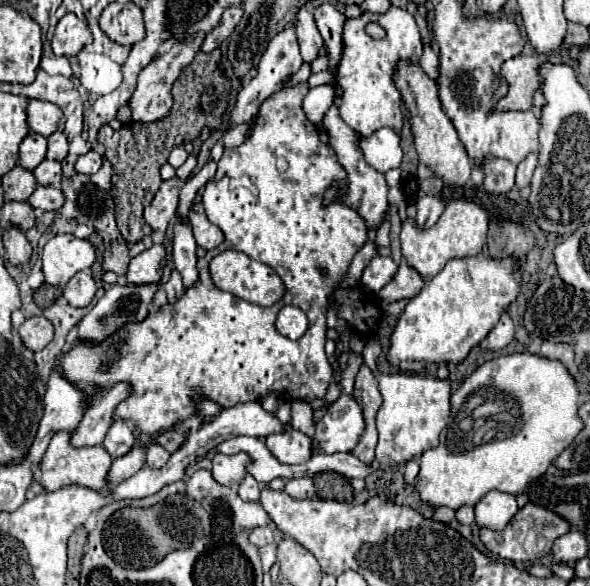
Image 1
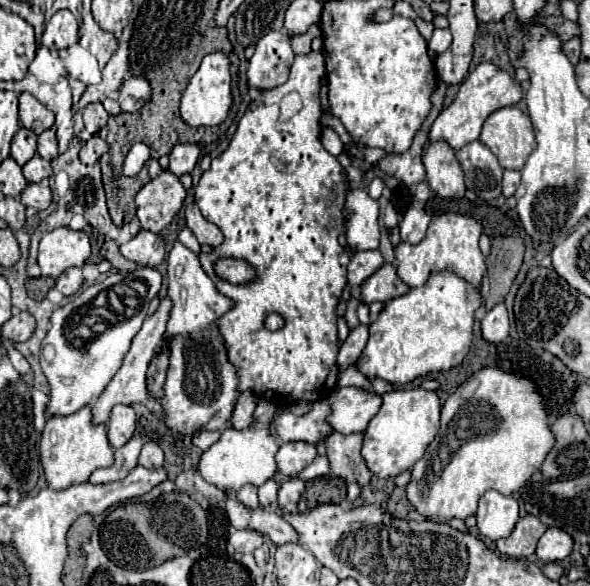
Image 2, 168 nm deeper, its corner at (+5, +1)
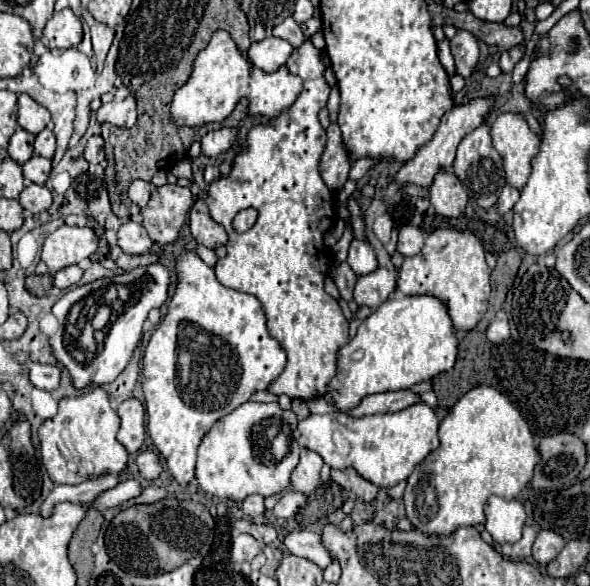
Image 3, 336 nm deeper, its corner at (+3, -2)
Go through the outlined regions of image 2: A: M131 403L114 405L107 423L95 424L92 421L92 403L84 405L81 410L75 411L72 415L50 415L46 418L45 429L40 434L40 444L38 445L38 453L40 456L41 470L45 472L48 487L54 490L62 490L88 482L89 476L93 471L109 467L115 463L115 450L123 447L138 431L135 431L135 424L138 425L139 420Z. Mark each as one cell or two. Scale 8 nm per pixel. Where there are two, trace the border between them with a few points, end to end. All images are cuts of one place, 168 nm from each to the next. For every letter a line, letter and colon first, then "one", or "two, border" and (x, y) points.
A: two, border (107, 423), (107, 440), (114, 450)

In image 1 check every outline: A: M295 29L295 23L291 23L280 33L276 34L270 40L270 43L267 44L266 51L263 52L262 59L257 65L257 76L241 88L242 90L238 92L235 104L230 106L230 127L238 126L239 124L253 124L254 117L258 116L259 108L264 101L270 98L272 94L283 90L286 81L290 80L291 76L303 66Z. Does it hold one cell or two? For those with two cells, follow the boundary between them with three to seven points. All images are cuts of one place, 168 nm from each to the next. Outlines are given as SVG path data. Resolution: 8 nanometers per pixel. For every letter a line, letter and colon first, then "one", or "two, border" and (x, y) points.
A: one

